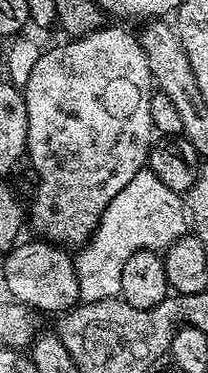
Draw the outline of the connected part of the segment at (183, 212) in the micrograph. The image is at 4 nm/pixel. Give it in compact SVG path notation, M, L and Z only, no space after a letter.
M143 170L139 174L135 174L135 178L131 178L131 182L127 182L127 186L123 190L119 190L119 194L115 194L115 198L111 198L107 210L101 212L101 221L97 223L97 229L78 251L82 252L76 253L75 263L81 287L81 300L88 302L120 297L123 266L127 263L127 258L131 258L131 254L144 248L165 250L181 236L186 235L190 228L191 221L182 193L167 190L167 186L163 186L163 182L159 182L159 178L155 178L153 172Z

